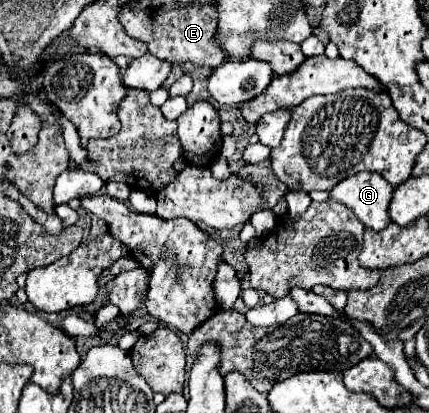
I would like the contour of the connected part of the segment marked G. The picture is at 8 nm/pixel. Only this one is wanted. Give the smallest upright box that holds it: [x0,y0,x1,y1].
[329,173,393,231]

